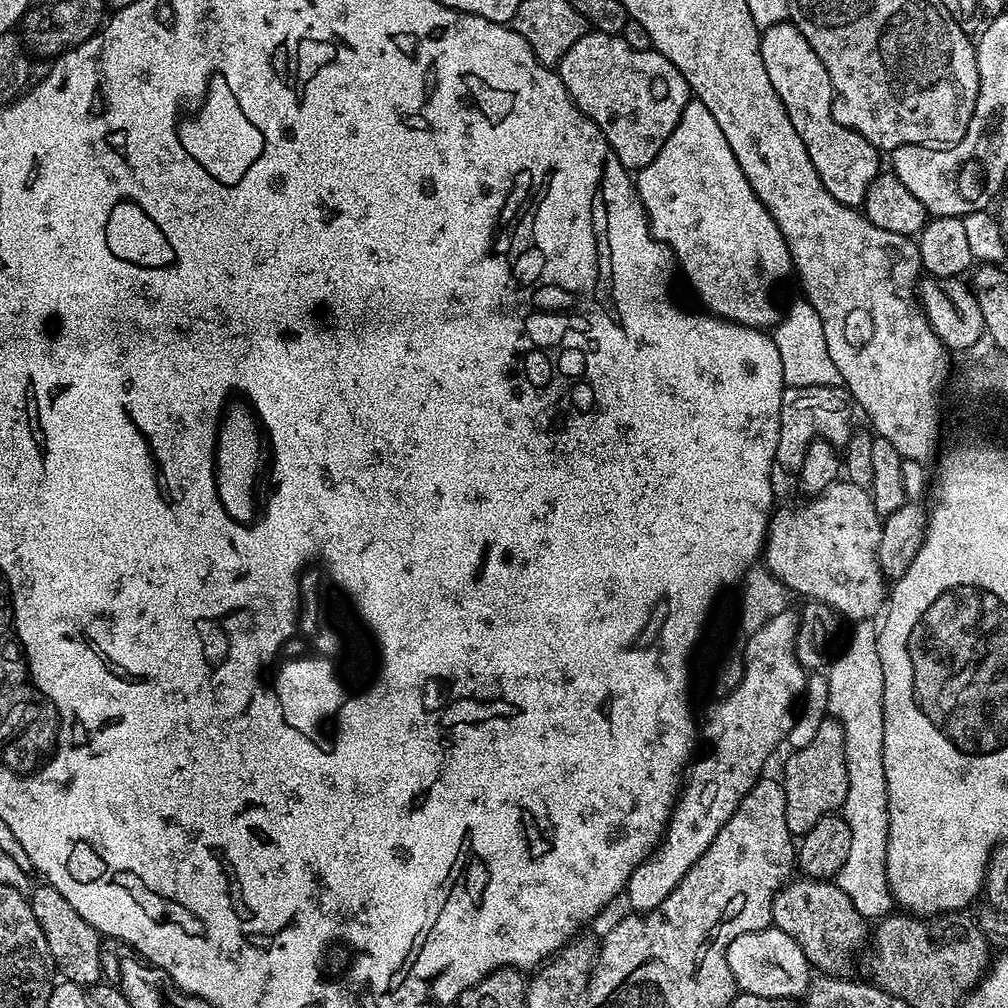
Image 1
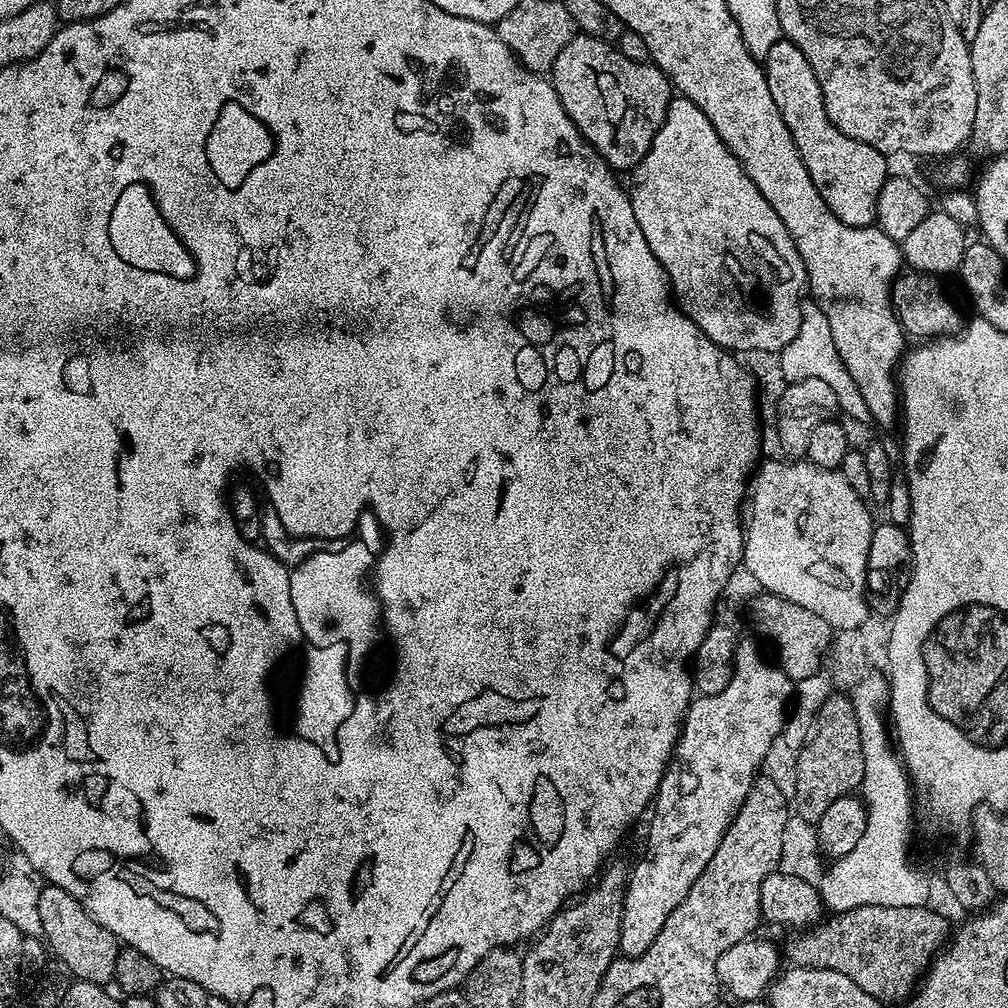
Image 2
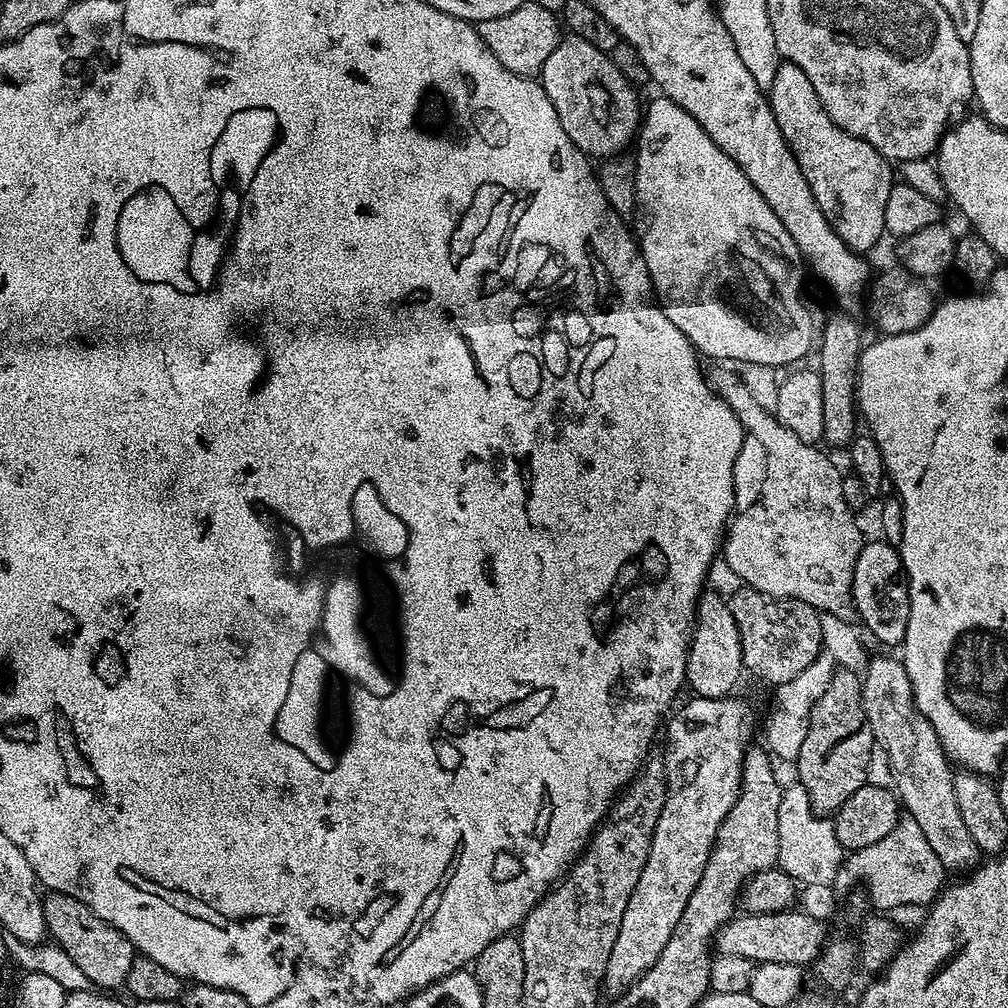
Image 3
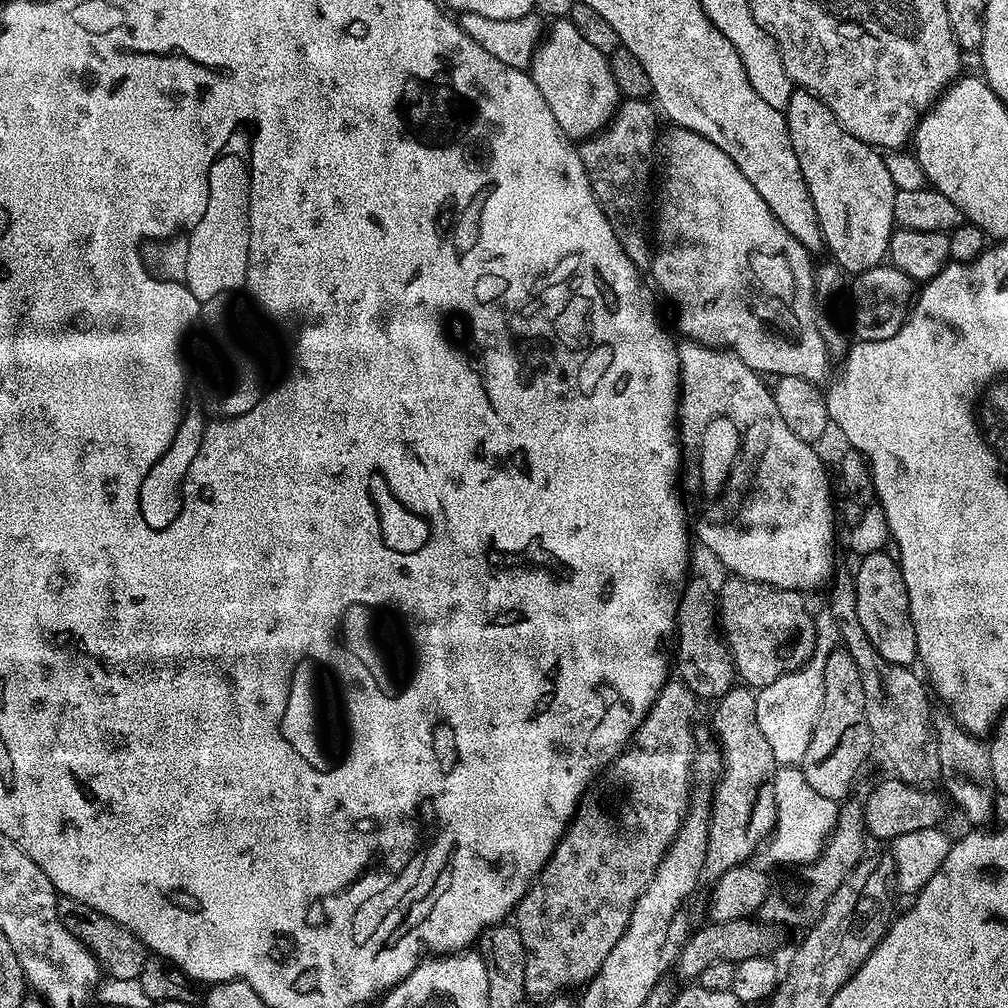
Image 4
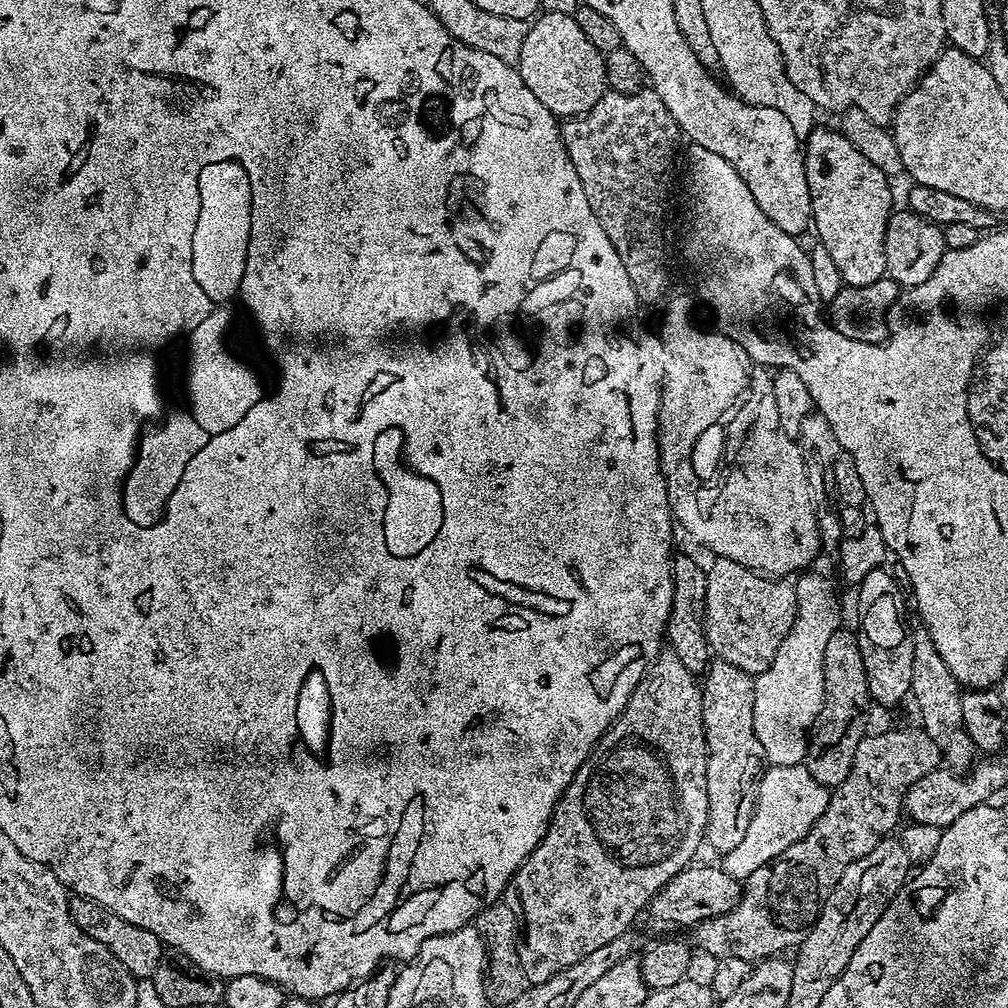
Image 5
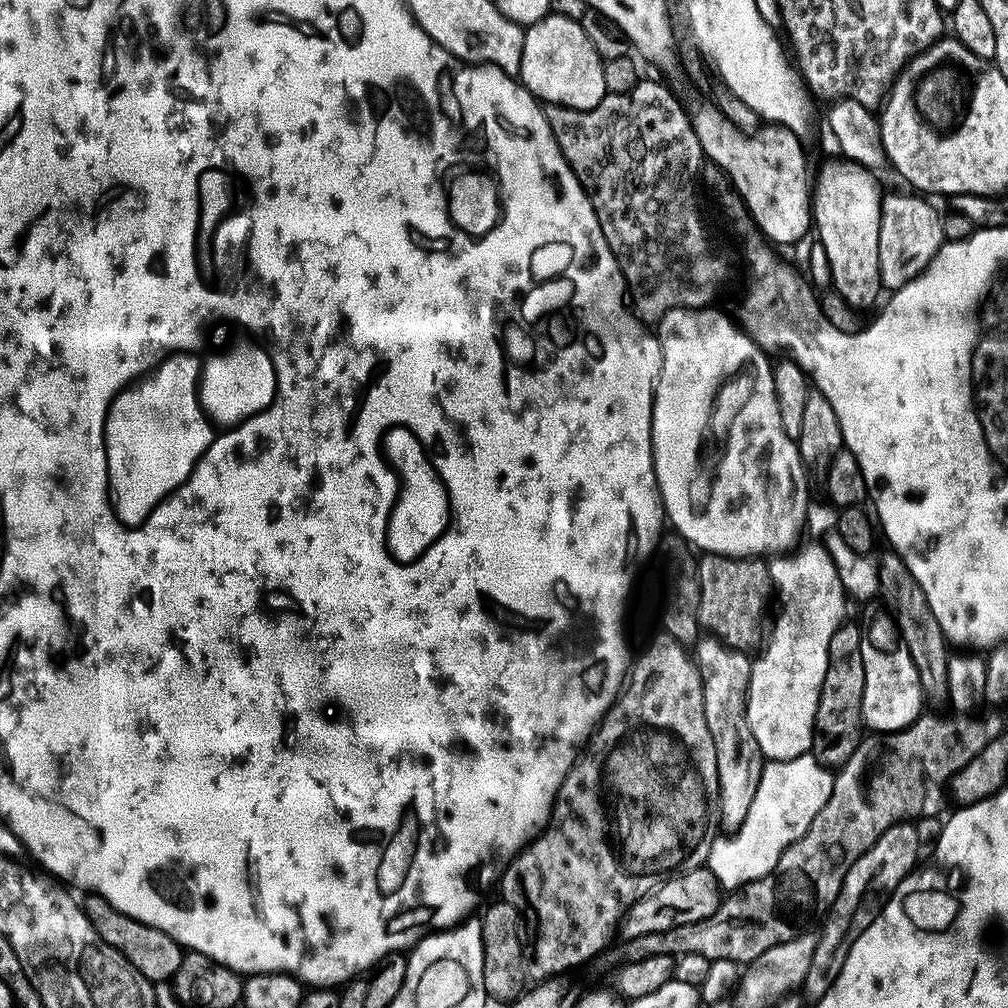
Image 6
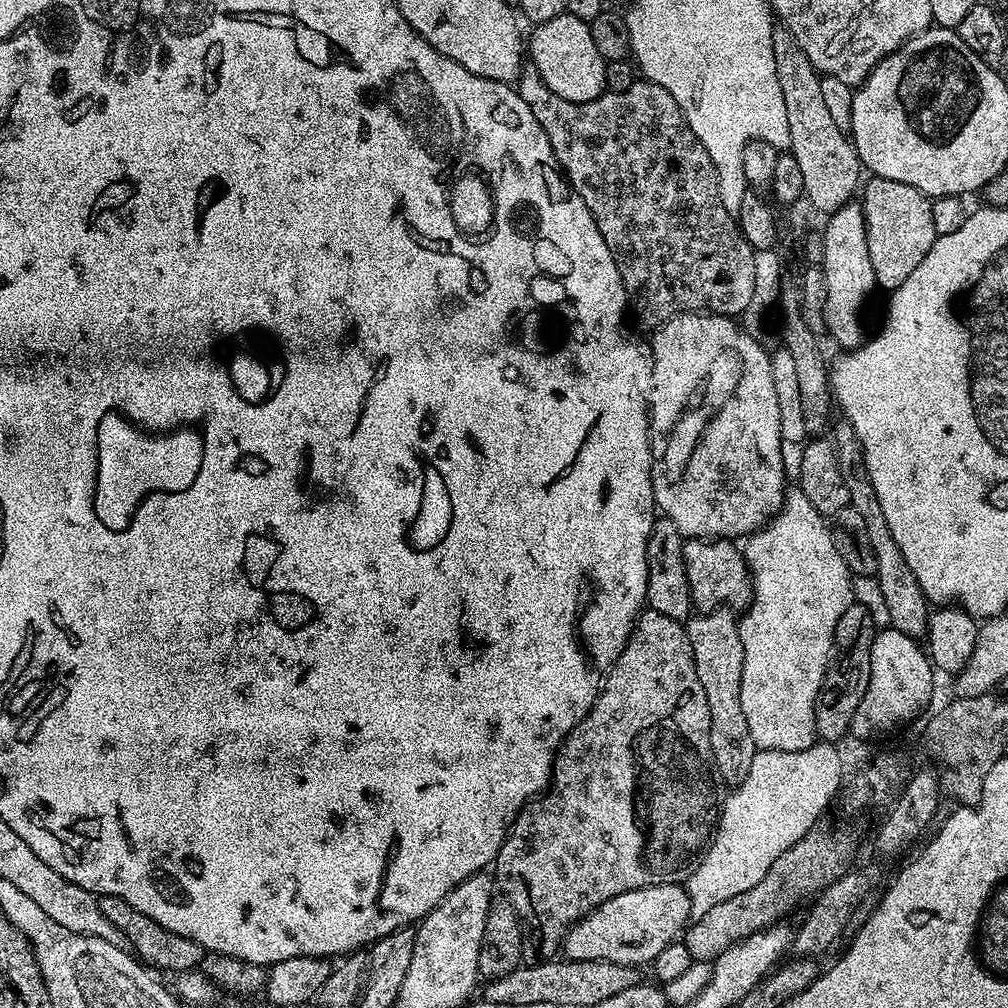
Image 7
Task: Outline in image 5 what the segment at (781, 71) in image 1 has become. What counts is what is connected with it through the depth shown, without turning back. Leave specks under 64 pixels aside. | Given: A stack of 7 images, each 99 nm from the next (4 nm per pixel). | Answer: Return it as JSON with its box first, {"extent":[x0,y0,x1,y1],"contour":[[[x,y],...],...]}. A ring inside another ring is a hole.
{"extent":[802,126,894,288],"contour":[[[817,126],[813,128],[802,144],[802,170],[806,174],[806,182],[810,186],[810,198],[812,199],[812,224],[818,235],[818,243],[826,246],[826,251],[830,254],[834,266],[838,266],[838,274],[842,278],[842,282],[849,288],[861,288],[862,286],[870,286],[870,282],[878,282],[885,279],[886,276],[886,226],[894,211],[892,205],[892,188],[889,177],[885,176],[882,170],[878,170],[878,166],[874,166],[874,162],[870,162],[870,158],[866,158],[866,154],[862,154],[862,150],[858,150],[858,146],[854,146],[854,142],[850,142],[850,138],[846,138],[844,133],[835,127],[823,128]]]}

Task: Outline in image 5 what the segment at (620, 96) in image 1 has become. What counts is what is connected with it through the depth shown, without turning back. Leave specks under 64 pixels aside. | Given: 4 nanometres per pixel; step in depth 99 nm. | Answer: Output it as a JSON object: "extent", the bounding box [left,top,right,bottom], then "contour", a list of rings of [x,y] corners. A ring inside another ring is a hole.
{"extent":[519,12,606,118],"contour":[[[545,12],[531,21],[526,42],[522,42],[519,70],[522,82],[530,86],[530,91],[546,110],[550,110],[557,118],[579,118],[592,111],[593,106],[604,97],[606,91],[604,76],[605,57],[594,50],[594,45],[582,34],[575,16],[566,14],[550,14]]]}

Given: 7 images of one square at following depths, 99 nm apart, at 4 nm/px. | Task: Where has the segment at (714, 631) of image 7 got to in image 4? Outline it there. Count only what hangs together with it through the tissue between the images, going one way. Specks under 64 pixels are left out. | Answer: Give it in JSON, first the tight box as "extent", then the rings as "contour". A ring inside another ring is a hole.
{"extent":[704,686,778,878],"contour":[[[733,686],[715,701],[712,712],[712,728],[720,739],[720,760],[724,769],[720,772],[720,781],[716,784],[716,793],[710,799],[710,815],[708,817],[708,845],[706,846],[706,862],[704,876],[715,878],[726,874],[726,870],[739,868],[753,859],[754,853],[771,836],[776,826],[776,803],[774,802],[774,778],[778,767],[774,753],[762,738],[762,730],[758,730],[756,717],[756,692],[747,686]]]}

